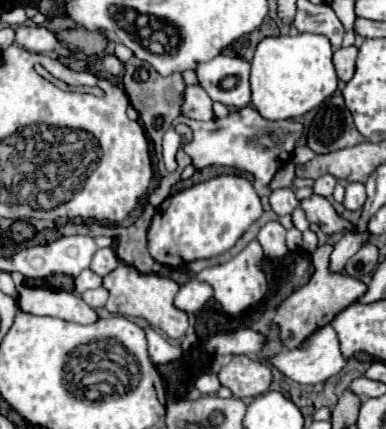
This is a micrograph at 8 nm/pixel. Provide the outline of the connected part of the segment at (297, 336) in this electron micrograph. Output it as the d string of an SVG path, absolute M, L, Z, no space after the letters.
M331 245L317 247L317 251L313 253L315 273L313 273L311 281L305 287L297 289L291 297L287 297L275 311L275 317L273 317L271 325L277 329L279 341L287 349L297 349L309 335L313 335L317 329L329 325L335 319L337 313L341 313L345 307L353 305L367 291L367 285L363 281L357 281L353 277L345 277L341 273L331 273L329 271L331 251L333 251Z

